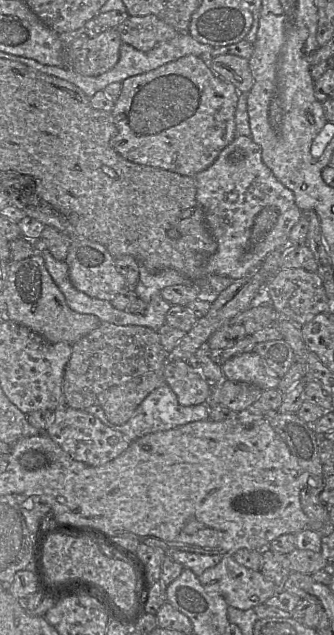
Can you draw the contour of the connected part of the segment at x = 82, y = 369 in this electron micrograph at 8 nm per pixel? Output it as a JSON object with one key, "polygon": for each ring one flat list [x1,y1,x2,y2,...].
{"polygon":[[101,323,95,330,72,344,71,356,63,376,63,393,66,405,78,410,91,407,96,404,100,393,113,386,125,384,147,373,162,372,167,361,168,352,164,349,157,331,145,326,123,326]]}

